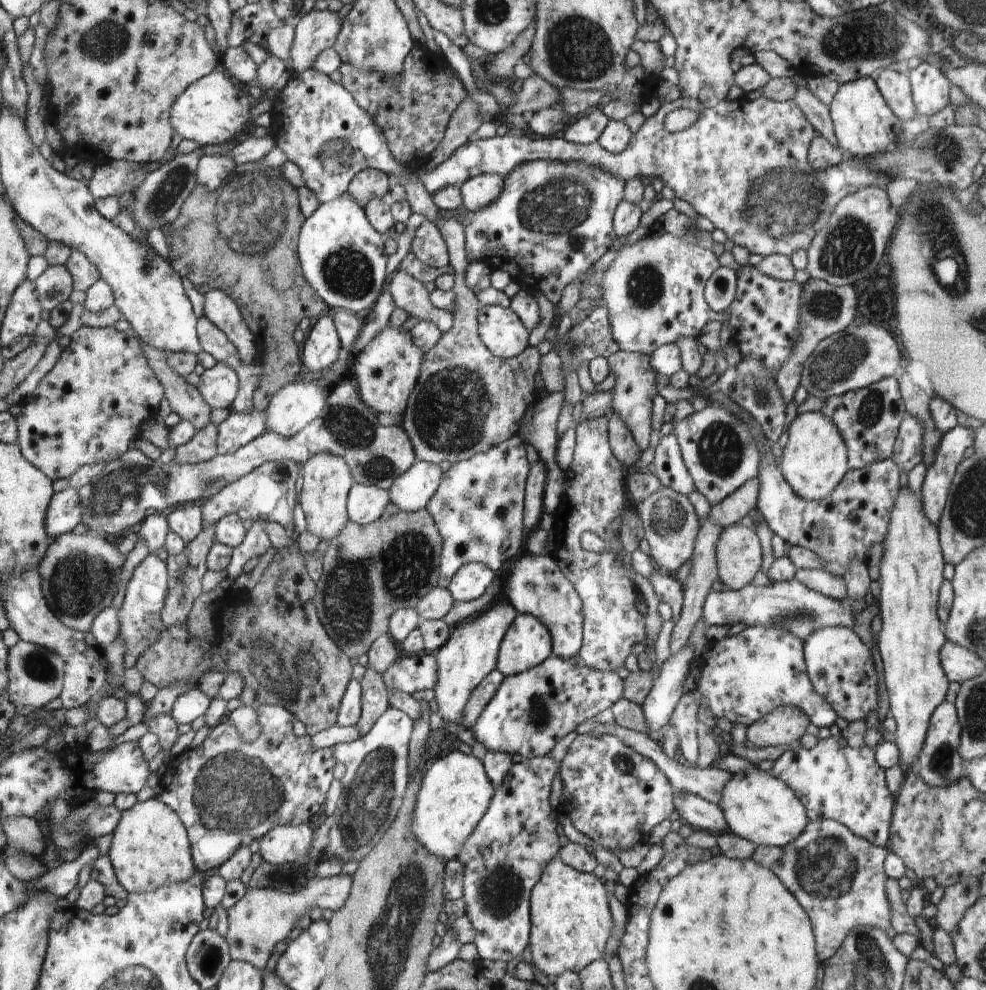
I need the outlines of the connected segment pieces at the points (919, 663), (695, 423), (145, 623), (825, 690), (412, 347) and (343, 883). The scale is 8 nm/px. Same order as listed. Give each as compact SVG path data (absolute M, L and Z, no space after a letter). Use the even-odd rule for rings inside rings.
M908 486L900 487L889 518L889 529L882 542L883 551L879 562L880 594L878 606L874 607L882 618L881 630L878 634L877 645L882 657L885 684L889 696L889 716L896 724L894 730L895 743L899 748L902 759L900 766L905 770L913 768L928 732L930 717L934 709L945 701L949 680L941 665L940 651L947 641L937 615L939 590L945 581L943 568L945 560L941 553L939 532L924 514L920 492L913 493Z
M712 404L700 405L689 418L674 423L682 460L692 477L695 490L714 506L747 480L757 478L761 454L748 426L736 415Z
M148 554L135 568L128 584L122 607L117 612L119 618L119 634L123 638L125 651L123 665L130 668L137 664L138 658L149 646L158 641L163 628L160 618L162 607L168 592L167 562L160 560L156 554Z
M826 627L814 631L803 642L803 653L806 674L814 690L835 710L838 717L848 722L865 720L870 712L878 710L878 673L871 650L852 629Z
M388 324L353 357L352 366L354 365L354 376L361 389L362 402L377 414L404 414L410 393L420 380L421 366L424 364L424 351L413 340L410 331Z
M339 874L325 879L314 875L304 889L290 896L284 892L276 892L276 889L273 888L248 889L244 896L227 910L229 927L225 939L231 960L249 962L252 966L258 967L258 970L263 970L276 942L286 940L286 936L290 934L290 930L294 928L296 920L302 914L306 914L314 906L318 906L321 910L342 909L349 898L352 886L351 876Z

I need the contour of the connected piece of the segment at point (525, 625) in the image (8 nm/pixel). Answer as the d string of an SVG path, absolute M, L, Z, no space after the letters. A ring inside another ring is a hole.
M517 613L498 651L497 669L506 677L524 673L553 655L549 627L531 614Z

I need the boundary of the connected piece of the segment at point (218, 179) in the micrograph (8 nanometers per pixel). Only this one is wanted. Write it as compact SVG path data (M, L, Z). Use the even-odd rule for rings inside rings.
M227 154L214 157L199 158L197 166L197 182L215 191L222 187L226 178L238 168Z

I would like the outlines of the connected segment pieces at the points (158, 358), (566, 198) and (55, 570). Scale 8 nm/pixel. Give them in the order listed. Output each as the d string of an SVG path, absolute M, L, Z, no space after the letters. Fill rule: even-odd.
M142 342L145 357L153 367L157 378L165 385L166 398L181 420L193 423L197 430L204 429L210 422L211 406L205 401L201 392L189 384L168 363L167 353L150 347Z
M550 159L523 162L512 173L508 173L503 177L503 181L504 188L501 195L490 206L478 212L466 211L463 223L466 237L465 251L475 258L473 262L484 261L492 271L505 270L511 276L511 280L517 281L521 288L527 288L530 293L539 290L540 293L550 299L552 304L557 305L561 300L564 288L572 283L583 283L587 279L586 272L588 272L588 269L612 246L612 242L617 238L613 218L617 206L625 198L625 182L618 179L616 175L611 175L609 171L603 171L601 167L595 167L589 163L560 162L551 161Z
M66 533L55 538L44 560L38 565L41 589L50 610L68 628L88 632L93 618L102 609L111 606L117 592L120 572L126 556L108 542L104 533Z

